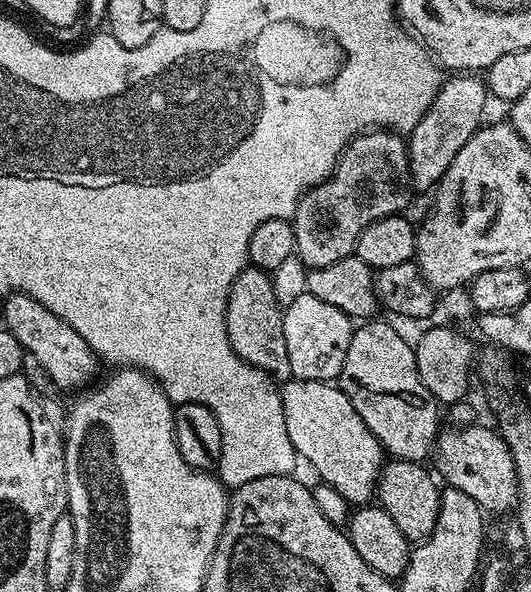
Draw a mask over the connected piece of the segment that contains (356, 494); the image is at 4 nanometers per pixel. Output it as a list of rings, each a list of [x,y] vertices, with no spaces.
[[[289,380],[281,386],[282,406],[286,412],[286,430],[289,433],[290,442],[294,444],[294,452],[302,457],[319,473],[321,480],[330,485],[351,506],[361,507],[369,505],[375,500],[378,488],[378,476],[382,473],[384,464],[384,450],[381,443],[368,431],[364,419],[356,415],[348,395],[337,384],[329,381],[296,381]]]

